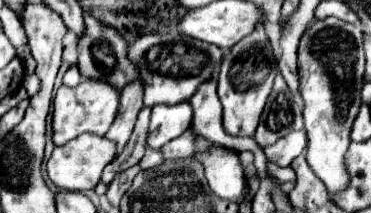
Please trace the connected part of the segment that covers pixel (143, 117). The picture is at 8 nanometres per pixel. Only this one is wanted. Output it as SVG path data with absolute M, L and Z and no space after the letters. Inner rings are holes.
M144 106L138 114L138 122L136 122L136 128L128 140L128 144L124 146L122 154L118 154L102 172L102 184L110 184L114 180L116 174L124 172L126 168L134 166L140 162L144 150L146 150L146 134L148 134L148 122L150 122L150 108Z

